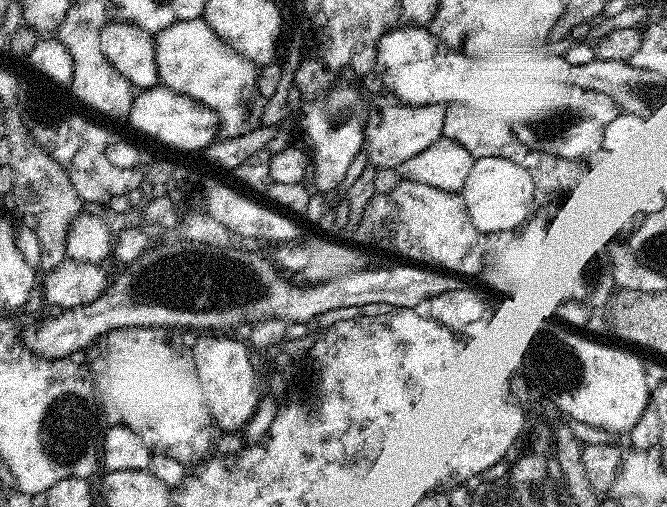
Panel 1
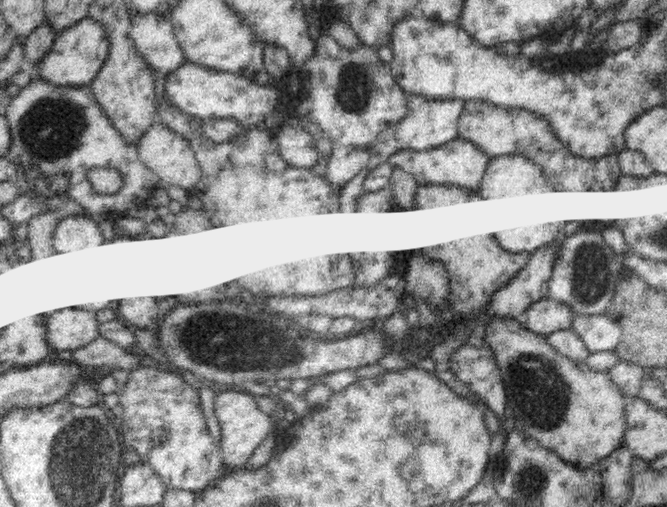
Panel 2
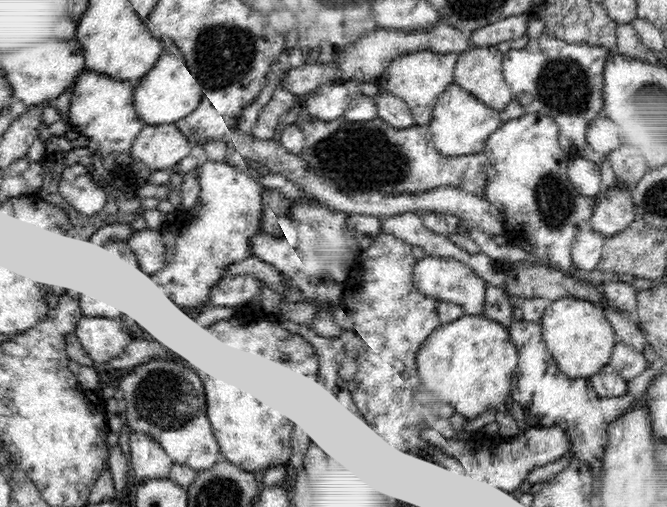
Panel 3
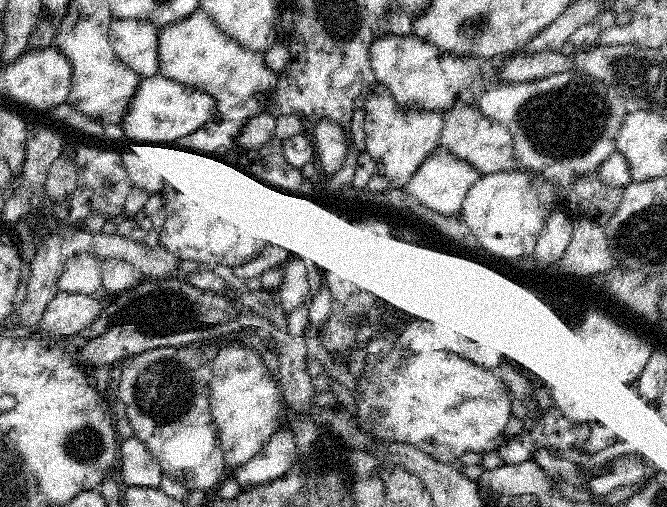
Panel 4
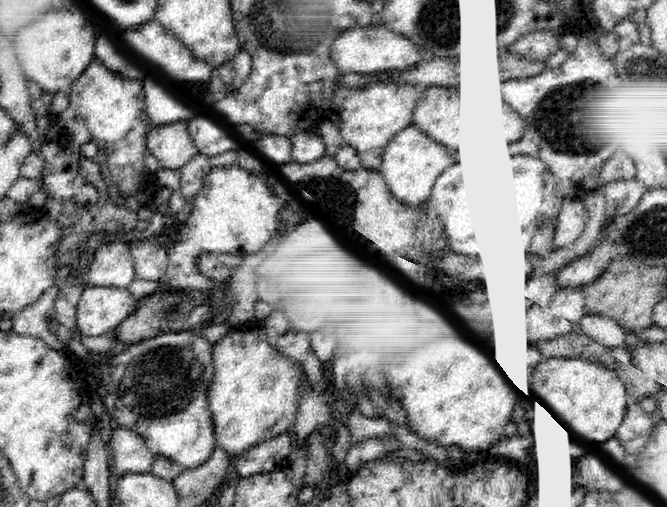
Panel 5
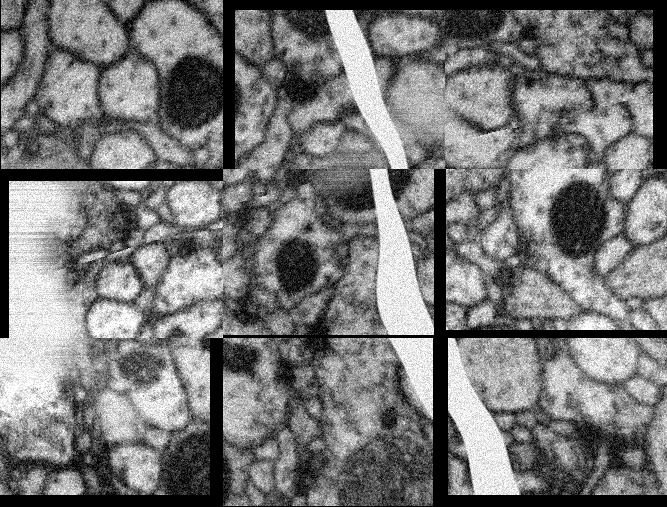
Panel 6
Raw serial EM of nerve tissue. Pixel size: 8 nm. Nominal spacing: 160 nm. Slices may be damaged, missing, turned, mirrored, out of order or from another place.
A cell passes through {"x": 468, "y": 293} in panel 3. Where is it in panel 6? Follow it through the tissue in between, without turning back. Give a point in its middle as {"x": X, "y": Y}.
{"x": 450, "y": 278}

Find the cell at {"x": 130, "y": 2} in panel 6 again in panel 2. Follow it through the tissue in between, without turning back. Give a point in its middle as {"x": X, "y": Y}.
{"x": 153, "y": 35}

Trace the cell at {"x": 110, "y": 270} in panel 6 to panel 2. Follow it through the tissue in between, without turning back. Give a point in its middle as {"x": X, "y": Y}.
{"x": 80, "y": 238}

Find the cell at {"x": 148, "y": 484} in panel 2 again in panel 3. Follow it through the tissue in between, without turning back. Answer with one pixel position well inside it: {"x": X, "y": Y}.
{"x": 148, "y": 458}

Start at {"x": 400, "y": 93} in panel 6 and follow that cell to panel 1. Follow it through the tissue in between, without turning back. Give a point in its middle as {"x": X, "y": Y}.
{"x": 395, "y": 134}

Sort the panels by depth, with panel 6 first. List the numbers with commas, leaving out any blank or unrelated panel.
6, 3, 5, 4, 1, 2

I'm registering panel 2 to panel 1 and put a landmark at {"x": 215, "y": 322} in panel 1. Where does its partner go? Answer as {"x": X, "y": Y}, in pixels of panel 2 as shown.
{"x": 231, "y": 373}

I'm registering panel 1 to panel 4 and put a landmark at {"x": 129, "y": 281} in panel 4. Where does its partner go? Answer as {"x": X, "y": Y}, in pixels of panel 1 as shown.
{"x": 144, "y": 247}

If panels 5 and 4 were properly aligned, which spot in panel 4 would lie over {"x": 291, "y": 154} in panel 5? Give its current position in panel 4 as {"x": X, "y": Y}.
{"x": 324, "y": 153}

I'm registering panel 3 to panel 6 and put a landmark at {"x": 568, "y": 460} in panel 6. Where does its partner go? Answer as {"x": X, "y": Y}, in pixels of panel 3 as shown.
{"x": 526, "y": 454}

